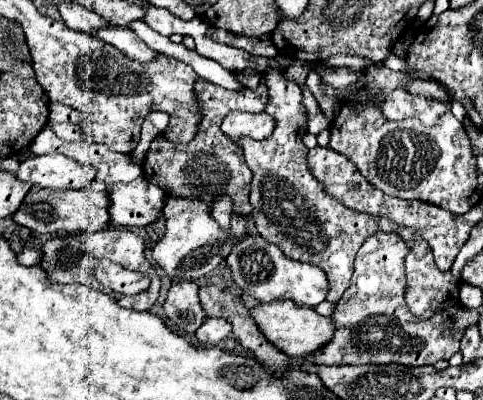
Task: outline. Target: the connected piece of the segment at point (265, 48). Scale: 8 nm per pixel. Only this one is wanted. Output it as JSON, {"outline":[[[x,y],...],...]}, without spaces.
{"outline":[[[208,26],[206,36],[212,38],[212,40],[218,40],[218,42],[224,42],[224,44],[230,44],[230,46],[236,46],[236,48],[242,48],[242,50],[246,50],[252,56],[274,56],[274,54],[278,54],[278,50],[274,48],[272,40],[248,38],[248,36],[232,34],[232,32],[226,32],[222,28],[214,28],[214,26]]]}

